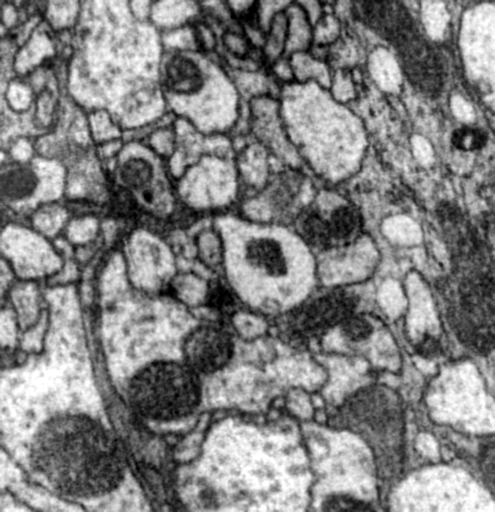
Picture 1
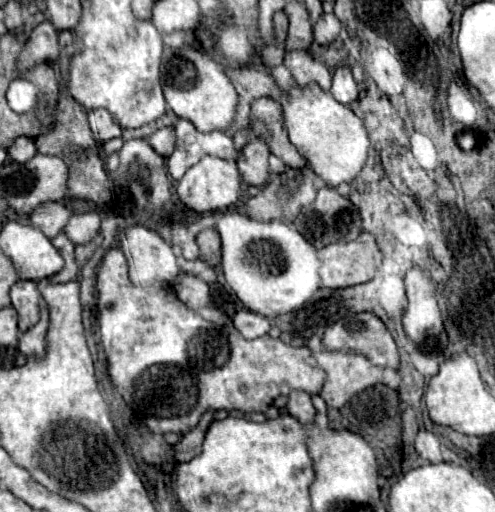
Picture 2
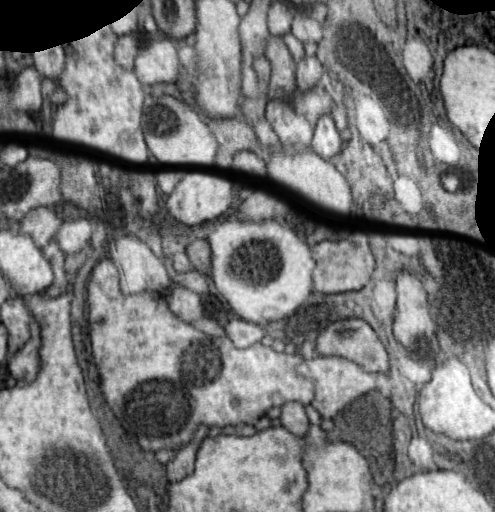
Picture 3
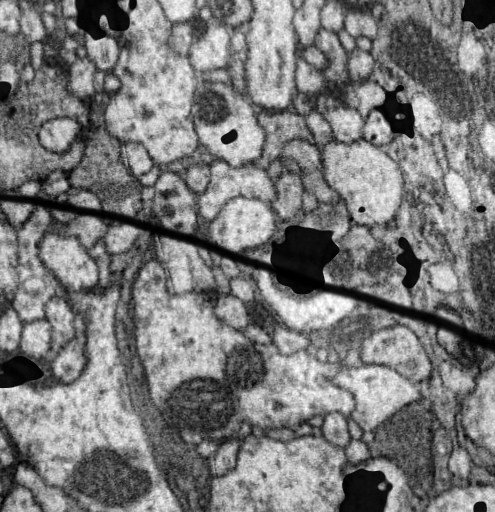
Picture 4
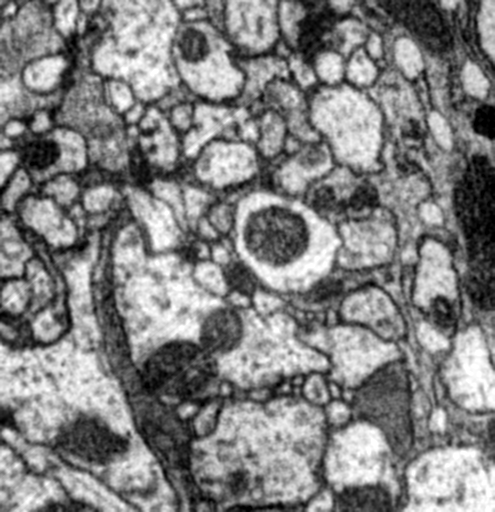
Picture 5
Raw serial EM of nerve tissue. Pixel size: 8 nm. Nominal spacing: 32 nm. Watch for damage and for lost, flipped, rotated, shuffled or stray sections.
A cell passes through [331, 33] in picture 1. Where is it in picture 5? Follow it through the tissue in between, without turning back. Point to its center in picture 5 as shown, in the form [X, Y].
[341, 1]

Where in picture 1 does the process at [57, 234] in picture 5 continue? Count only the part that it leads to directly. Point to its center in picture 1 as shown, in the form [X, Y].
[32, 257]

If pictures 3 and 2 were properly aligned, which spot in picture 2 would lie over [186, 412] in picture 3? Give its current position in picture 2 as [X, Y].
[195, 395]

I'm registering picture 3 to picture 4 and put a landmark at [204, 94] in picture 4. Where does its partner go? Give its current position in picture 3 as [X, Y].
[152, 106]

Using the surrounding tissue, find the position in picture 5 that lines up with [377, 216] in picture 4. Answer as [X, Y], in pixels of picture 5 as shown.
[359, 156]

